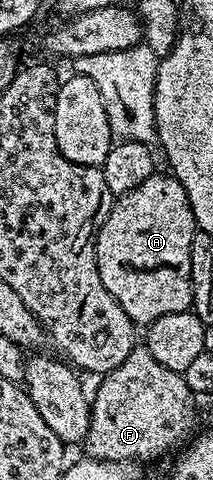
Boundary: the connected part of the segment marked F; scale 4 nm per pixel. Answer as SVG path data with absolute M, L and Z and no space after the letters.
M136 346L111 372L102 377L91 401L91 428L86 455L99 460L146 462L171 452L195 428L195 400L183 373L161 366L146 346Z

